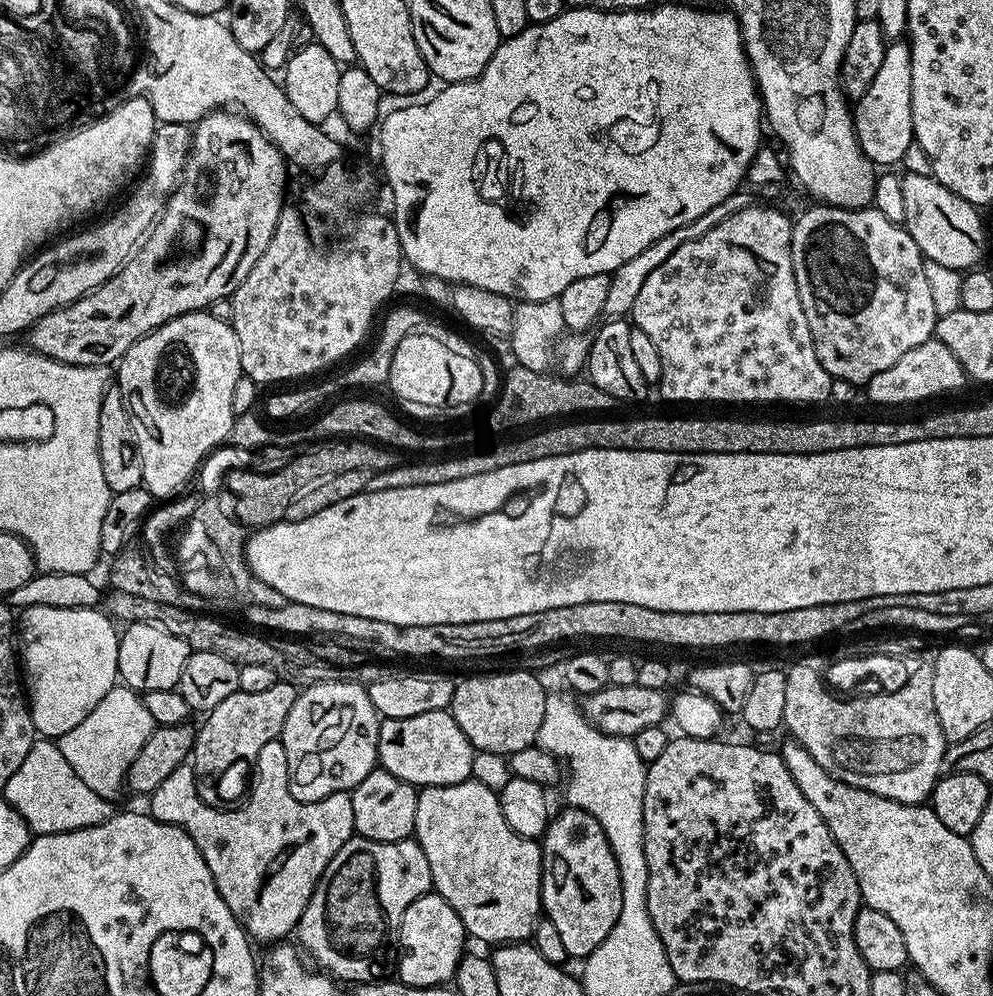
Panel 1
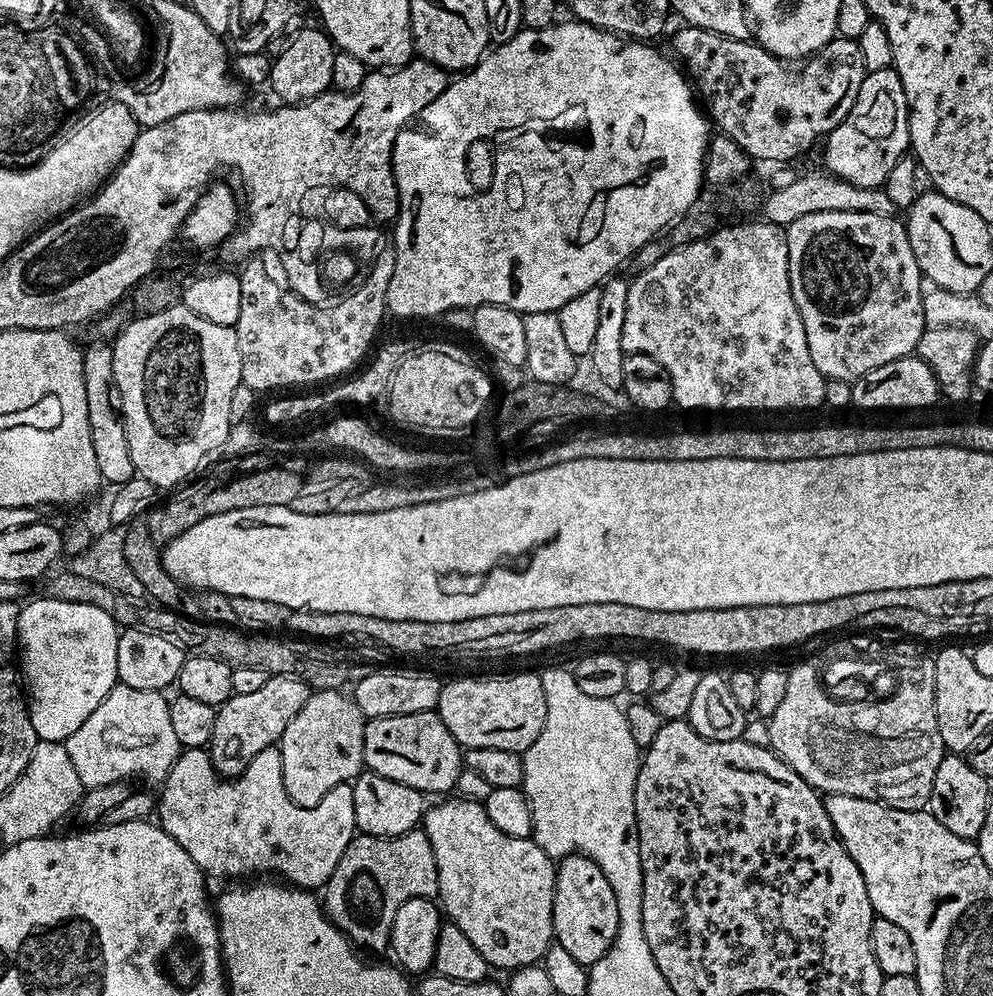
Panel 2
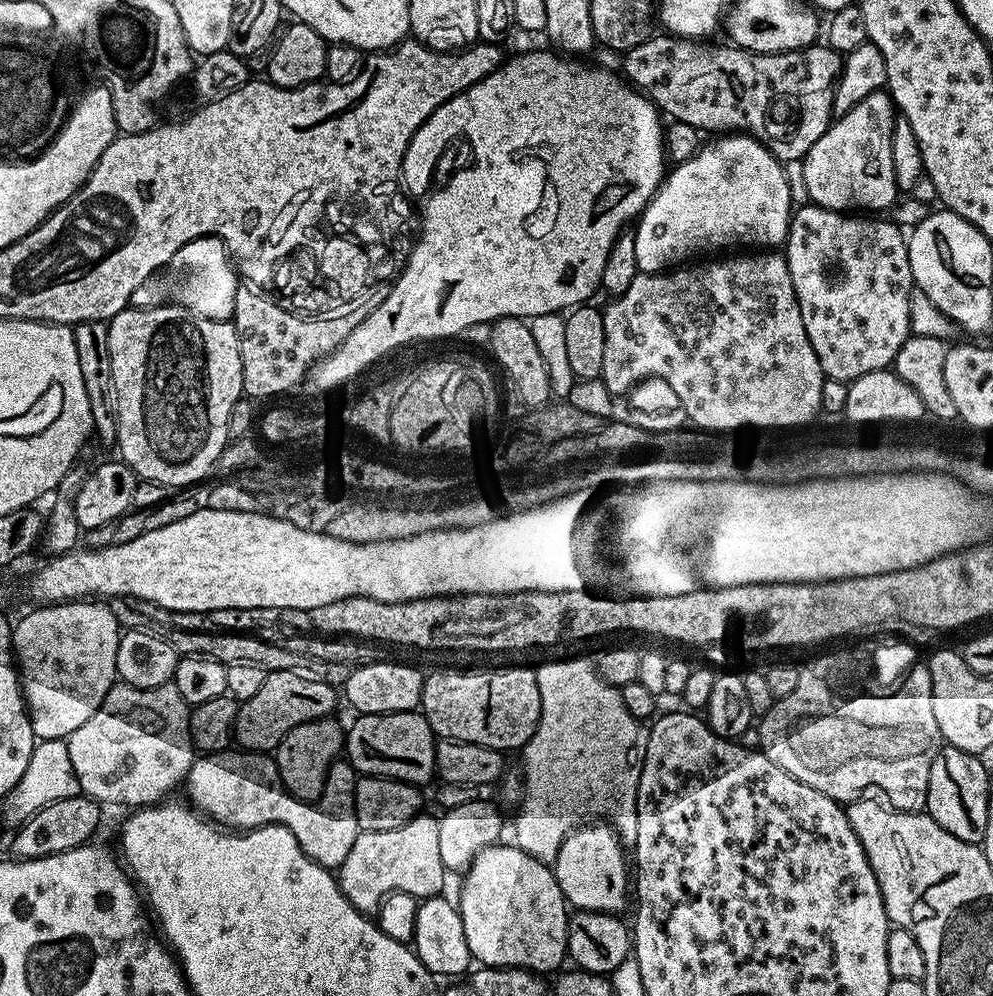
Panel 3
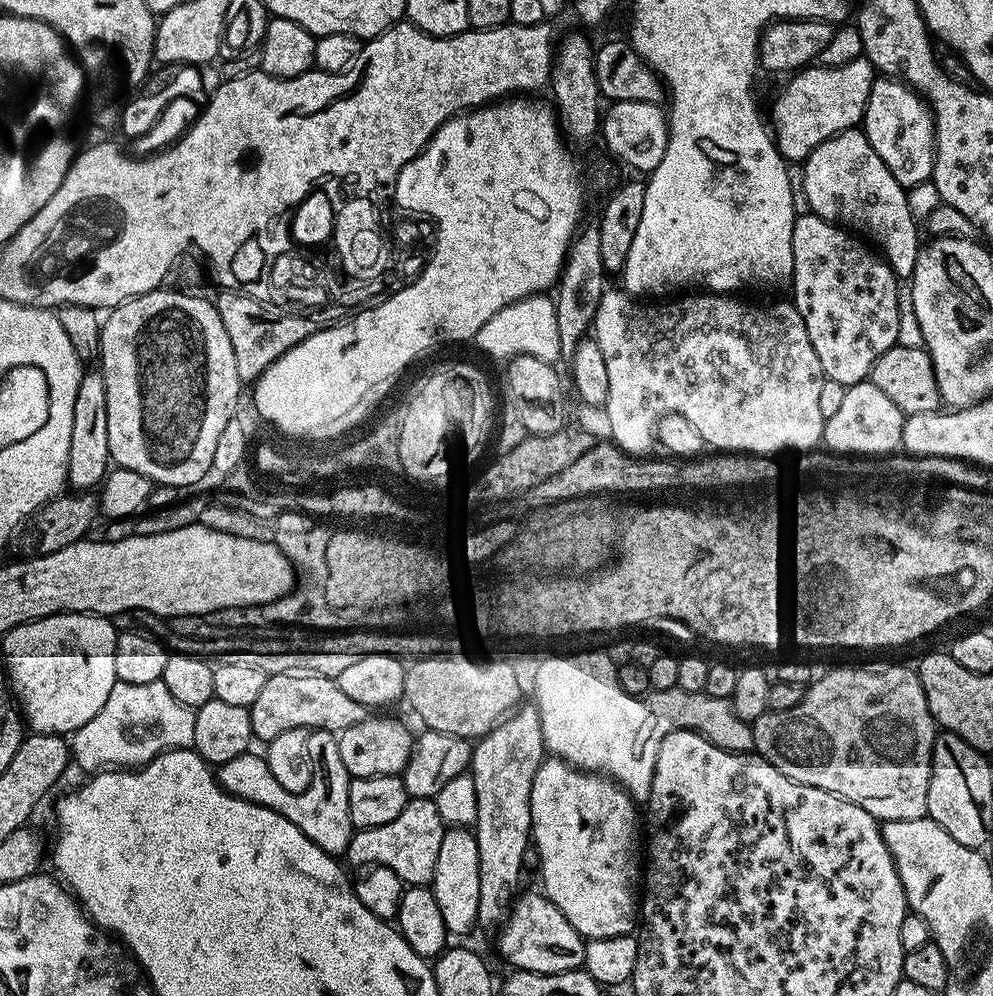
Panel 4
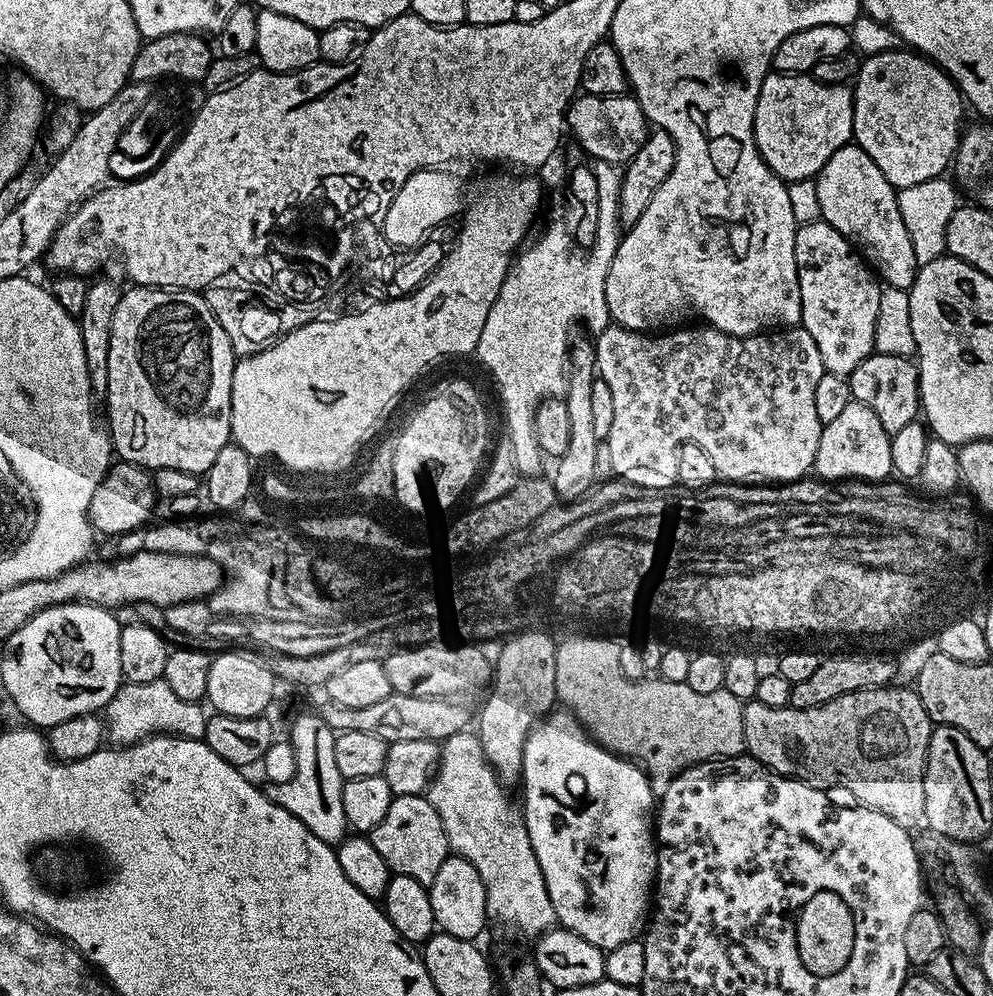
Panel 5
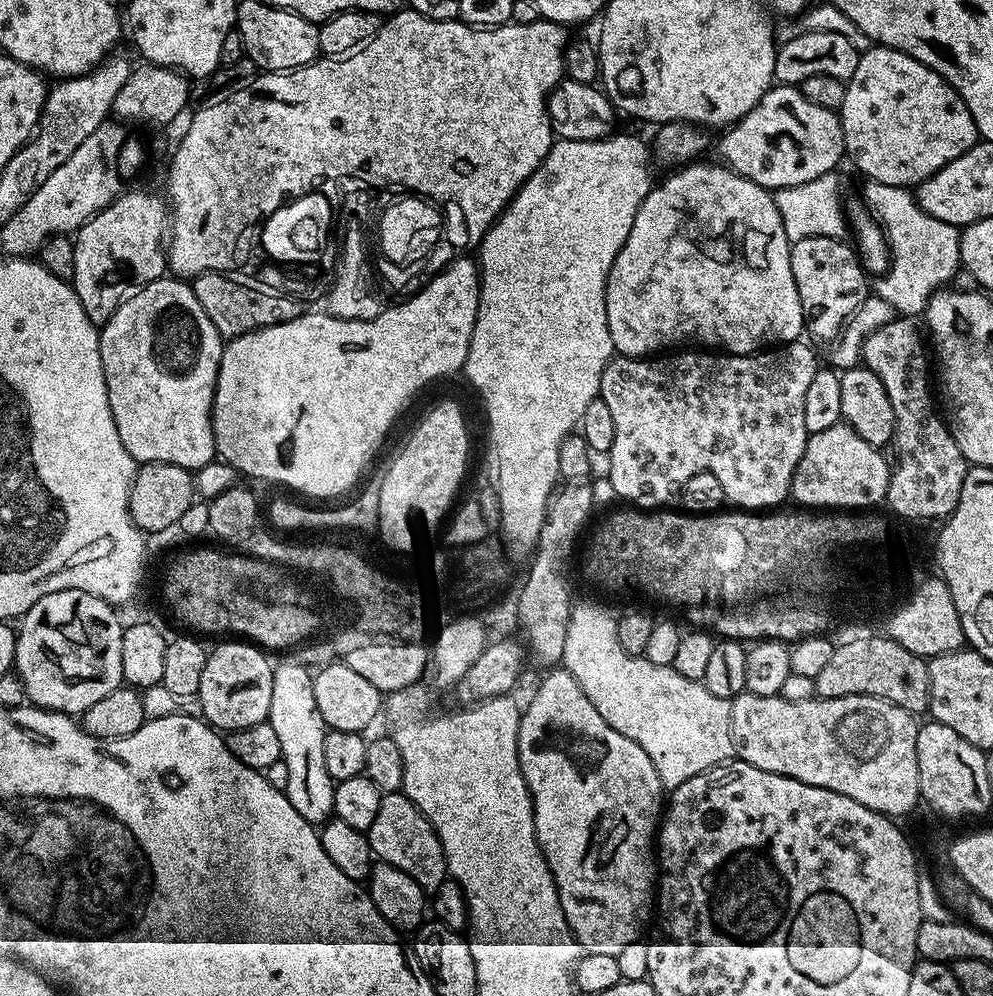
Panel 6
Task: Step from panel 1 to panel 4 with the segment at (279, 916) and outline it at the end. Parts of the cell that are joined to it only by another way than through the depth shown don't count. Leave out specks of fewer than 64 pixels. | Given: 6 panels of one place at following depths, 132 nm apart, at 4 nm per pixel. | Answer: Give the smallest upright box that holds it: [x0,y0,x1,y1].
[215,731,354,853]

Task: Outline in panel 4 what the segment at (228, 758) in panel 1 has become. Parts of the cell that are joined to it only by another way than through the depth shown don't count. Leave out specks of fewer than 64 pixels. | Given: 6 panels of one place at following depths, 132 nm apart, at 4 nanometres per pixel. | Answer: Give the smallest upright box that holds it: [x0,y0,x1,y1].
[248,671,370,742]

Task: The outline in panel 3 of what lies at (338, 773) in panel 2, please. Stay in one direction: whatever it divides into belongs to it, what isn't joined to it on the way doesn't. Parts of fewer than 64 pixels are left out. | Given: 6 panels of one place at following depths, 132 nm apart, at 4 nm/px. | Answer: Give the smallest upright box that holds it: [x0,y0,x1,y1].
[274,718,345,802]

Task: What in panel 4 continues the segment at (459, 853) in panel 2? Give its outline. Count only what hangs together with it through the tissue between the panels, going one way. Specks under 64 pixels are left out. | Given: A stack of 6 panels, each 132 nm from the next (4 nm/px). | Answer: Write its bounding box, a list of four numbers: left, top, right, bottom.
[499,891,585,974]

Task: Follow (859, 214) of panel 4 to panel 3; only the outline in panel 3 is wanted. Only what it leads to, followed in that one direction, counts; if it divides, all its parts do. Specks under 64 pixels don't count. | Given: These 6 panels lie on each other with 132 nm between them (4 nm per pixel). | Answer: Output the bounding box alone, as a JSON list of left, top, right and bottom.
[804,91,898,214]

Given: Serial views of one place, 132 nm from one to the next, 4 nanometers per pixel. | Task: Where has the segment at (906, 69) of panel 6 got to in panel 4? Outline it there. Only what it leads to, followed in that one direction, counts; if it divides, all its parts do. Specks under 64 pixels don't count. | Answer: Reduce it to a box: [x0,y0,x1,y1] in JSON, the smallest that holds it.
[862,78,936,190]

